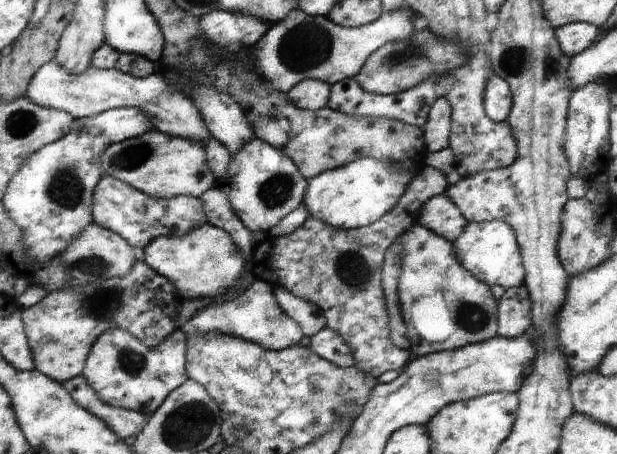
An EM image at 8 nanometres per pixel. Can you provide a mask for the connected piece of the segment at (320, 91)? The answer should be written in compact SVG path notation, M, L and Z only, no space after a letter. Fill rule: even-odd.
M306 79L287 93L288 98L291 98L297 107L314 112L327 106L331 96L331 85L320 80Z

